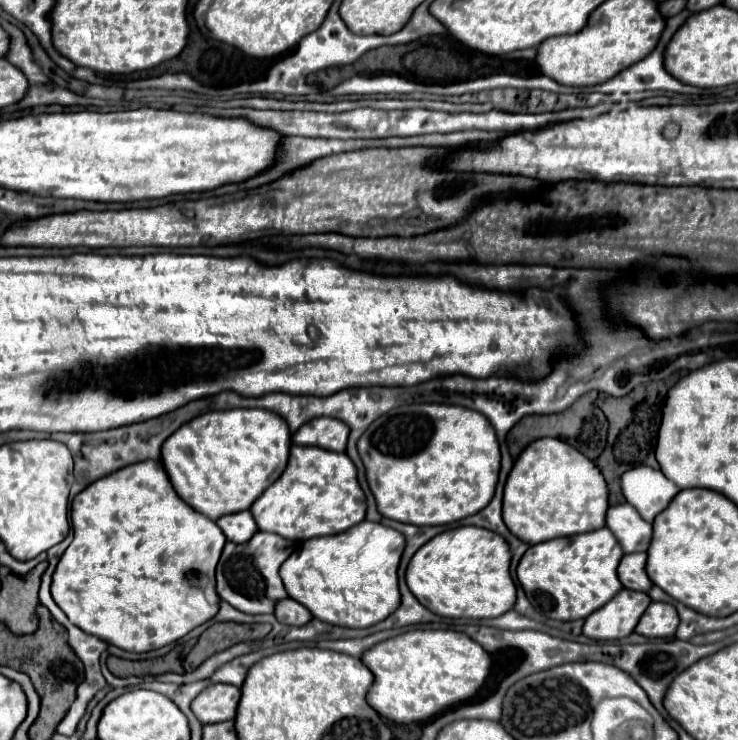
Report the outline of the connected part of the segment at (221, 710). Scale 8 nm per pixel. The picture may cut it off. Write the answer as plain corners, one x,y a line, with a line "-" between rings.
210,685
206,687
194,701
192,711
194,715
206,723
222,723
236,717
240,701
240,689
232,685

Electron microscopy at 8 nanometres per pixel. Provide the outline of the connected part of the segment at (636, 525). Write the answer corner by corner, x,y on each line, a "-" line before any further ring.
622,503
622,505
610,507
606,515
606,525
620,541
624,553
648,551
652,541
652,525
644,521
632,505

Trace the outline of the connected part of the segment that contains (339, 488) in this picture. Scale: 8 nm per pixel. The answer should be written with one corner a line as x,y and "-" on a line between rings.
292,445
286,473
280,475
280,479
272,483
266,489
266,493
262,493
260,499
254,501
250,511
256,517
260,531
270,531
292,541
304,541
304,539
322,537
322,535
336,535
362,523
366,517
366,495
358,483
356,465
346,453
328,453
316,447

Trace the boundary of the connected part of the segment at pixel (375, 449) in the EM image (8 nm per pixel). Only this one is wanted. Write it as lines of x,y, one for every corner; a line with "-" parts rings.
402,405
378,417
364,437
358,451
366,467
368,485
376,497
378,511
394,521
410,525
448,525
482,511
494,497
500,471
500,445
490,421
472,409
460,405

